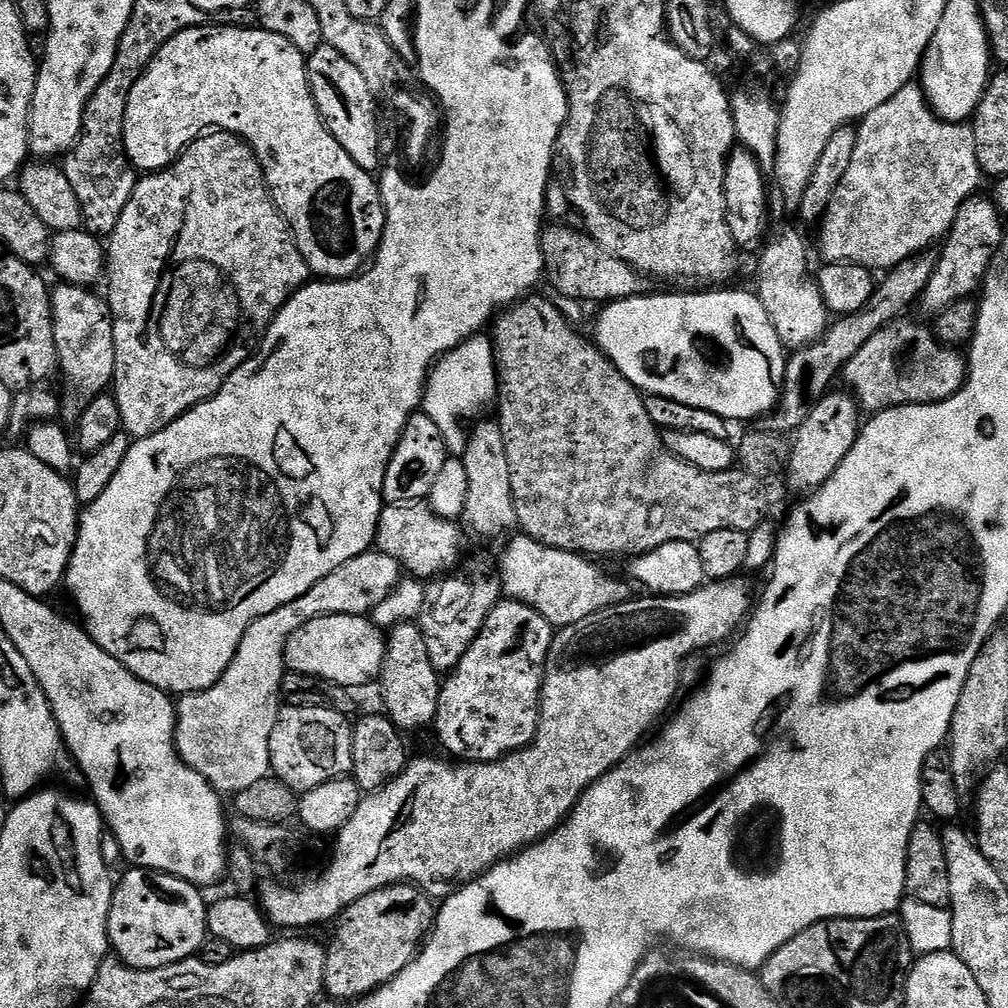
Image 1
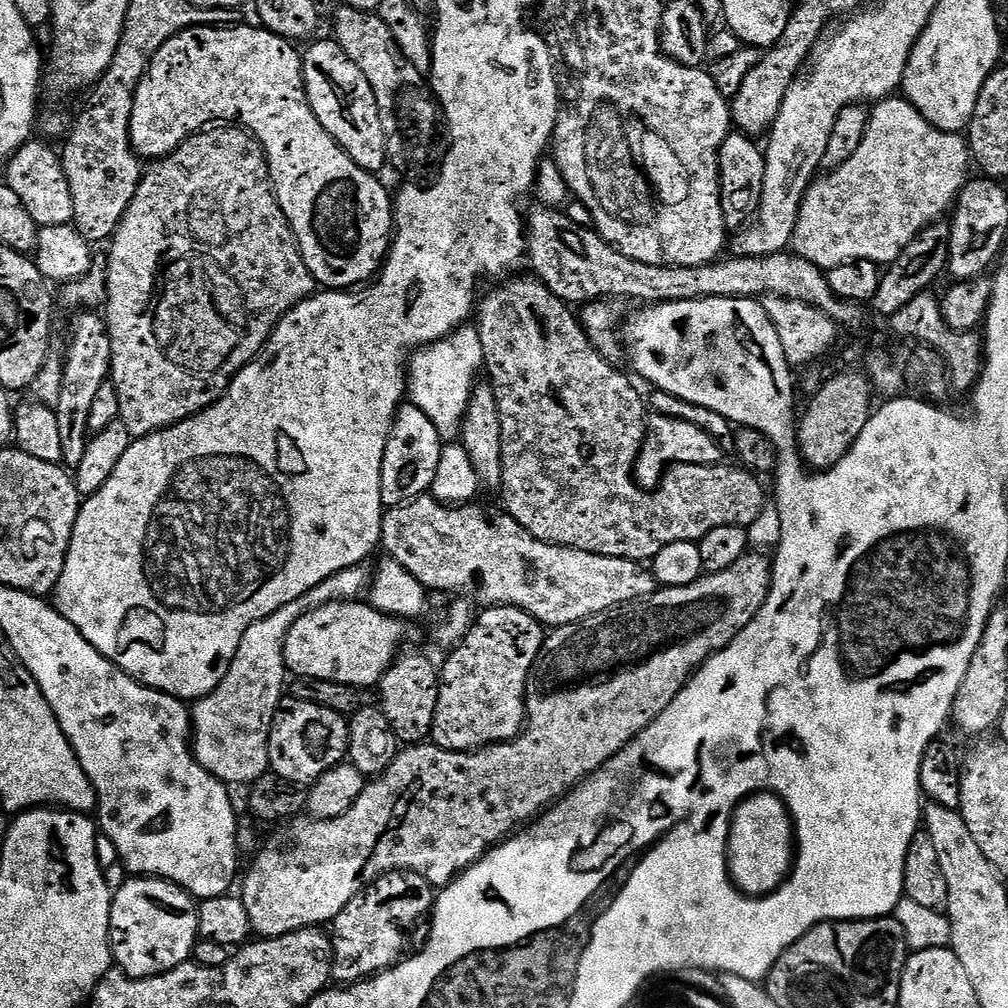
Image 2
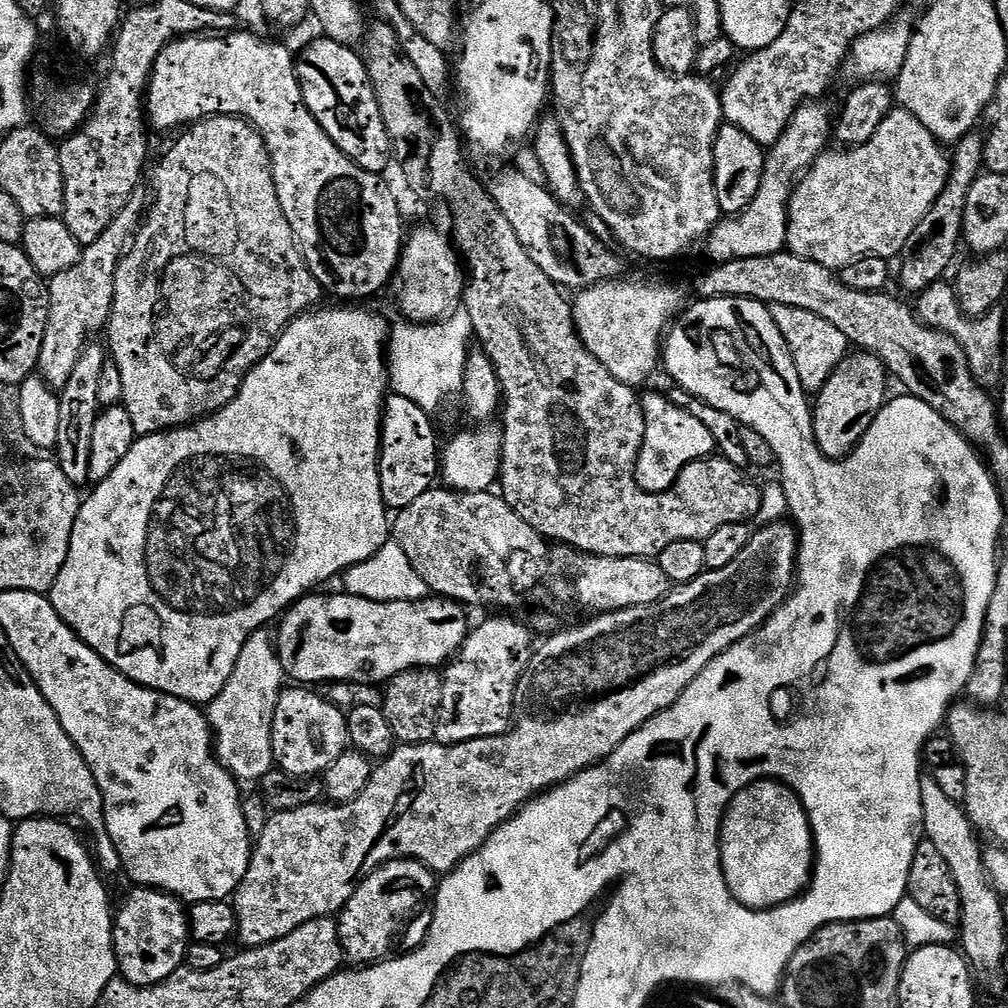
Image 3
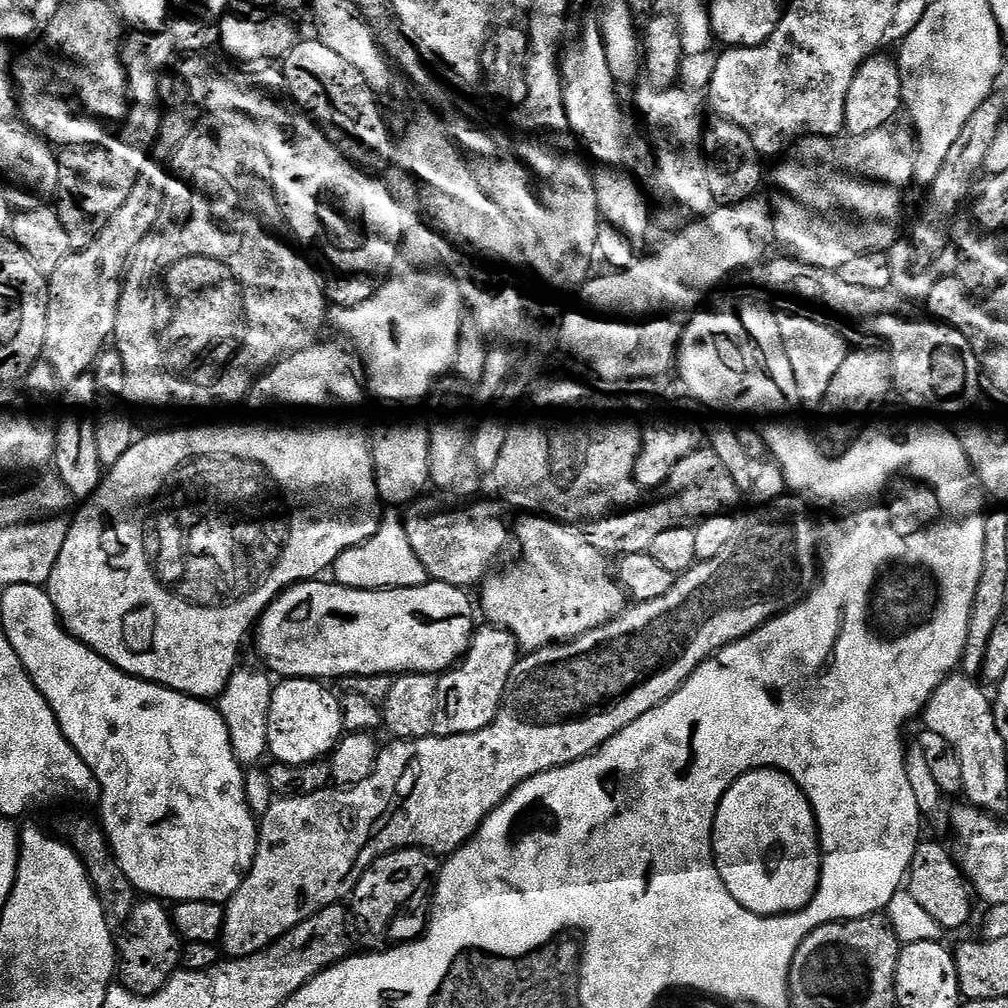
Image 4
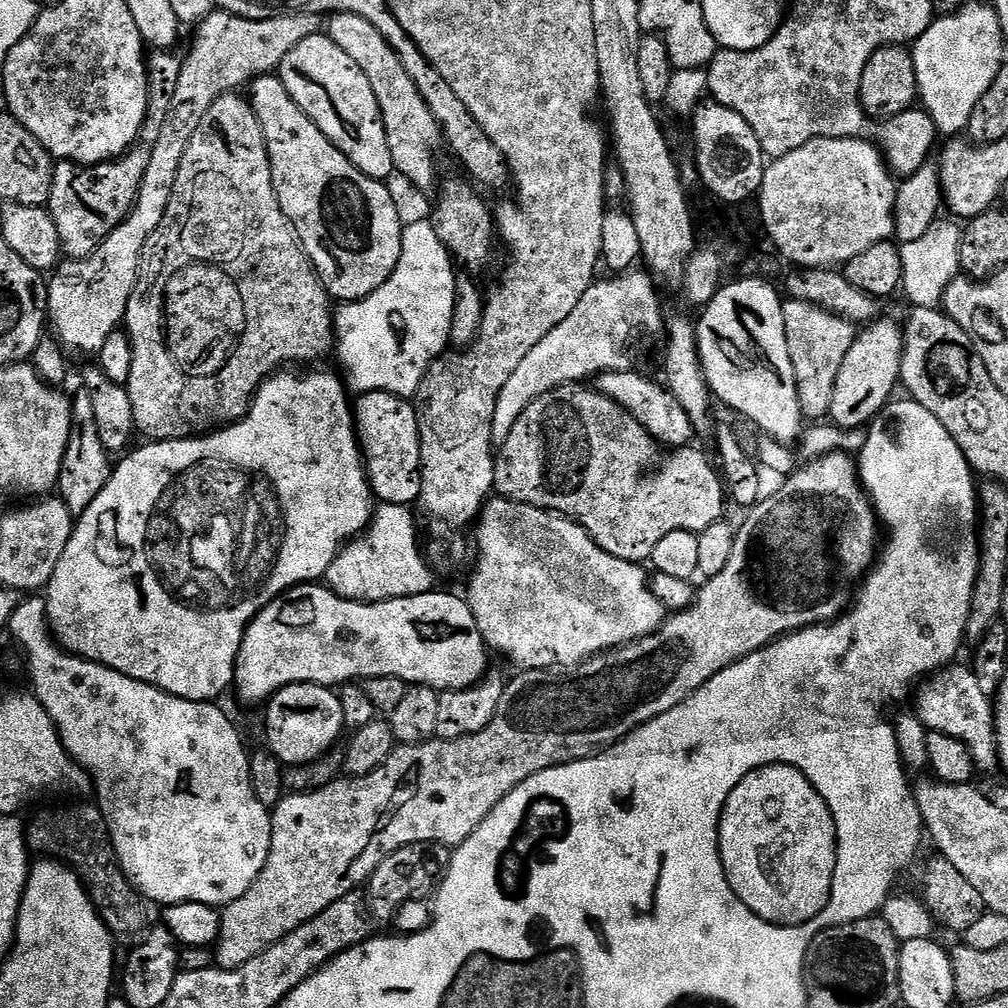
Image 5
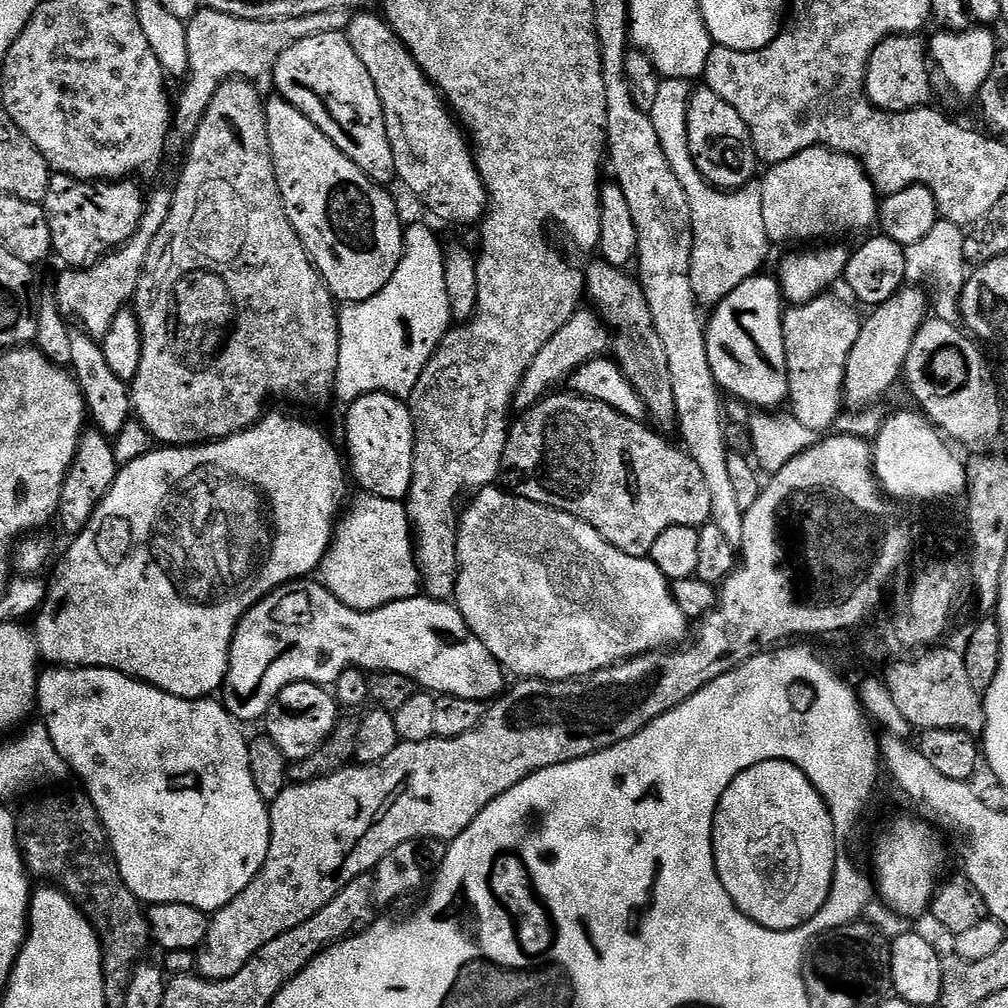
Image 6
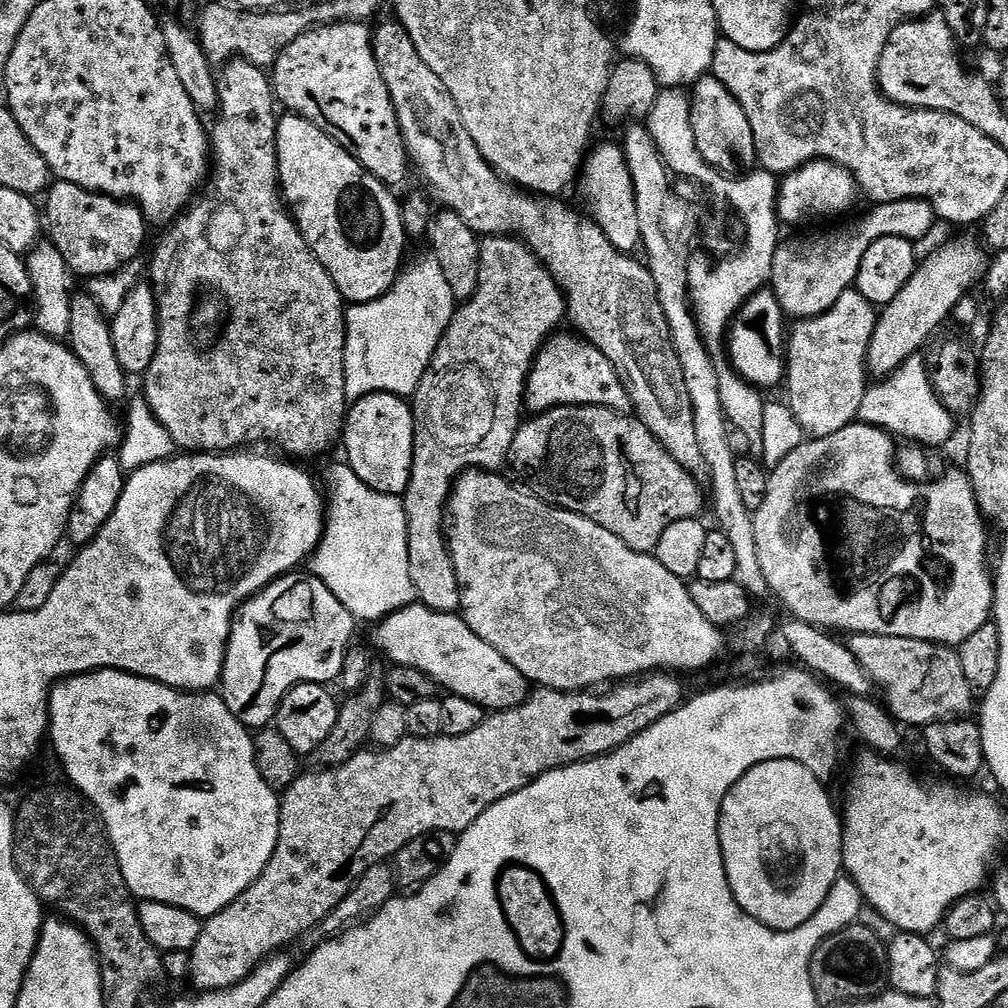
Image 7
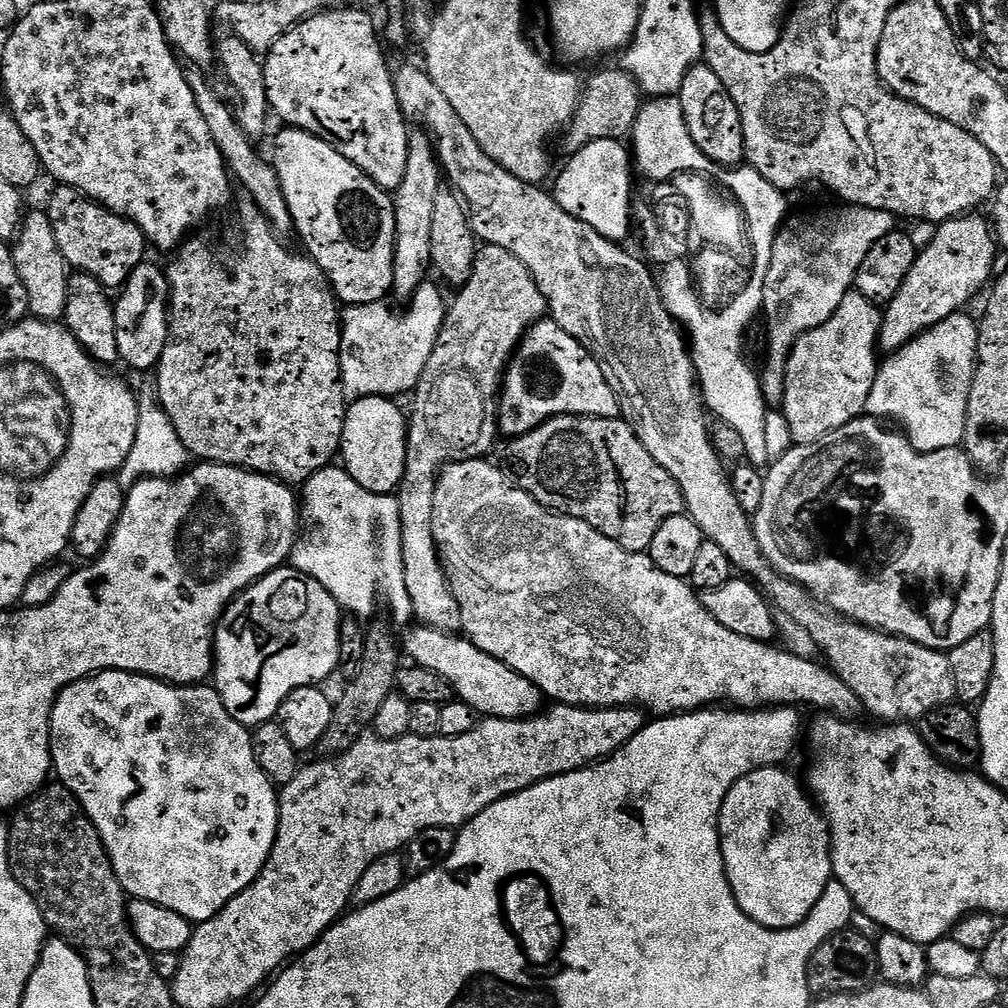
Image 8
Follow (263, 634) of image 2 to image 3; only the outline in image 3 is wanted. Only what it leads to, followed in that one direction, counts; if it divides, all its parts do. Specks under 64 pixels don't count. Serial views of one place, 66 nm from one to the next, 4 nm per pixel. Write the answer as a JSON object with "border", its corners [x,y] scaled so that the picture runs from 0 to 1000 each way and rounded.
{"border":[[[262,625],[253,627],[244,641],[240,641],[240,649],[236,649],[236,657],[232,661],[232,669],[228,669],[228,677],[220,681],[220,688],[216,688],[216,692],[204,699],[206,718],[212,731],[212,749],[218,759],[238,776],[256,776],[272,762],[272,704],[284,682],[284,672],[271,632],[264,628]]]}

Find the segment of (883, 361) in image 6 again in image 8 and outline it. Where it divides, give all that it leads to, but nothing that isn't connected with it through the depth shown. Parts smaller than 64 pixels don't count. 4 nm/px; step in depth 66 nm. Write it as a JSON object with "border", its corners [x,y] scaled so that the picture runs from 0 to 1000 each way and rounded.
{"border":[[[957,212],[936,219],[927,238],[912,247],[907,264],[903,264],[903,272],[899,272],[899,280],[895,280],[891,292],[880,299],[875,310],[873,345],[879,347],[878,350],[898,345],[920,325],[959,307],[959,302],[981,285],[986,274],[984,265],[988,262],[990,235],[985,223],[968,213],[972,212]]]}

